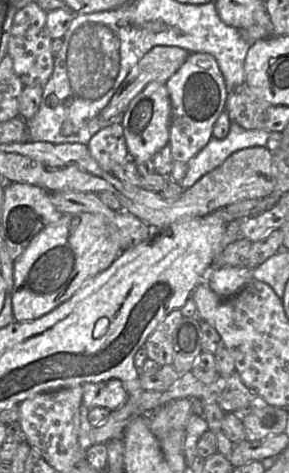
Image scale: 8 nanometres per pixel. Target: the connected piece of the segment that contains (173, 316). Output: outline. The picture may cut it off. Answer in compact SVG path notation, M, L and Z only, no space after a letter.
M181 309L173 310L150 334L144 344L148 358L160 366L173 365L173 333L182 318Z

